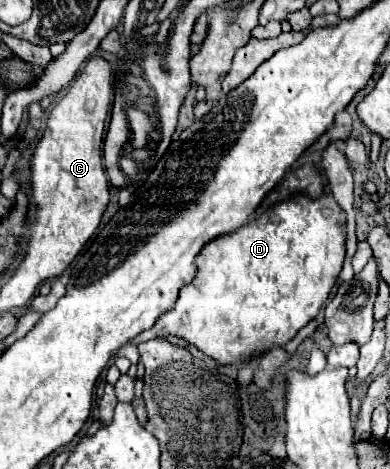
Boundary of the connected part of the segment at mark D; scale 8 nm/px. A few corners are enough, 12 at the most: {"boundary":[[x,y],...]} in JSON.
{"boundary":[[331,194],[209,242],[151,330],[221,366],[287,344],[345,260]]}

